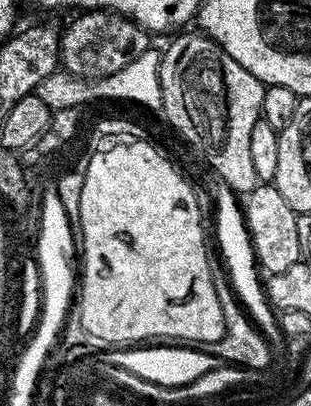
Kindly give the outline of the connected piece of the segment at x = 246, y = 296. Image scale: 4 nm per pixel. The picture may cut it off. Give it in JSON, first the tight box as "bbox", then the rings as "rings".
{"bbox":[212,179,282,345],"rings":[[[218,179],[213,180],[213,182],[212,189],[215,195],[213,195],[213,198],[216,216],[218,215],[218,243],[220,245],[218,249],[221,258],[229,271],[237,296],[247,309],[249,316],[252,317],[257,328],[264,334],[265,340],[275,345],[276,342],[281,341],[282,334],[275,312],[267,302],[262,283],[258,281],[258,266],[255,262],[255,253],[251,237],[248,234],[248,226],[244,222],[243,210],[239,205],[237,196],[228,186],[223,185],[223,182]]]}

